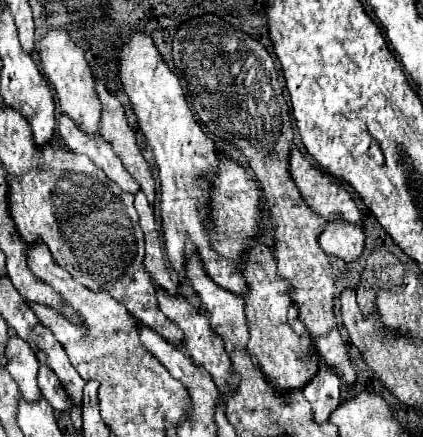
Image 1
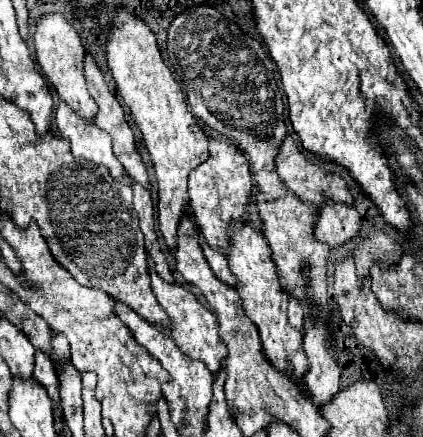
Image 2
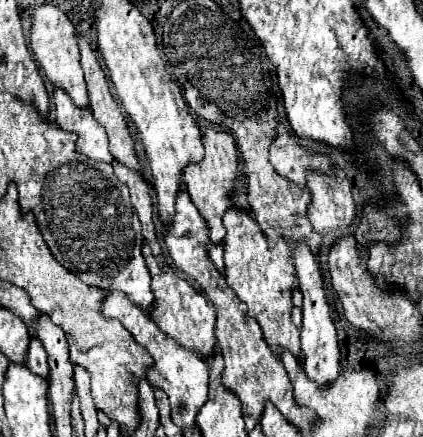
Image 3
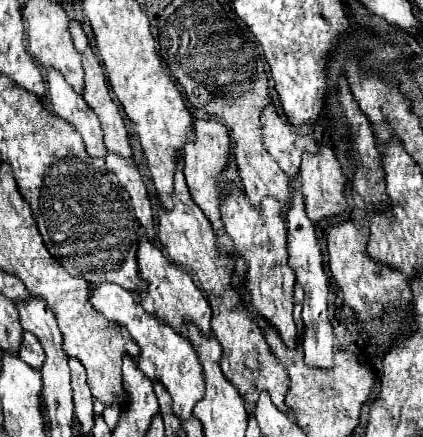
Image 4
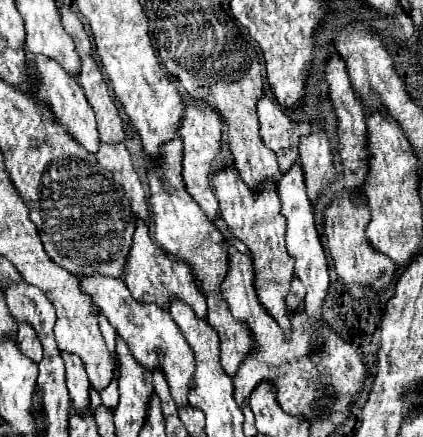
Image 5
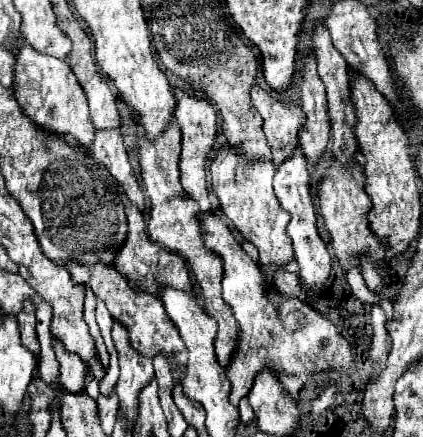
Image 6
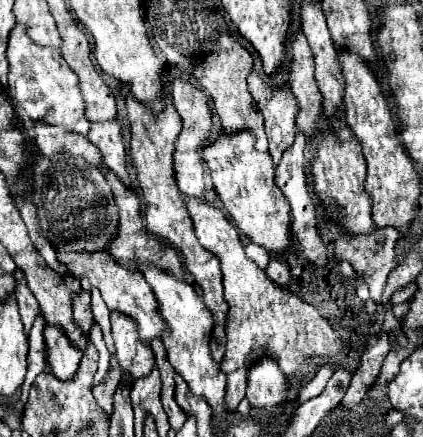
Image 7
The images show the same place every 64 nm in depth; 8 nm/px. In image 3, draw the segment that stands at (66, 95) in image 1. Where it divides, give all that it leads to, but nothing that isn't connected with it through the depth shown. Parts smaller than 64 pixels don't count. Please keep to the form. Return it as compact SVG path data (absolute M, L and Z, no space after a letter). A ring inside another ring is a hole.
M40 6L32 12L32 30L30 30L30 48L34 52L36 62L42 66L48 80L64 90L78 108L90 108L86 82L80 68L80 50L74 38L74 24L66 18L66 14L56 6Z

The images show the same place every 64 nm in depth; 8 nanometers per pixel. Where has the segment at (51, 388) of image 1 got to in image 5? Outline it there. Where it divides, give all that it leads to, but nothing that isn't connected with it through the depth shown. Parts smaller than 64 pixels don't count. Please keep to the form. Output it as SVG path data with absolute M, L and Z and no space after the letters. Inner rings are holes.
M20 324L20 332L18 332L18 348L24 356L28 356L32 362L40 362L44 352L40 348L40 340L36 336L36 332L32 332L32 328L28 328L26 324Z

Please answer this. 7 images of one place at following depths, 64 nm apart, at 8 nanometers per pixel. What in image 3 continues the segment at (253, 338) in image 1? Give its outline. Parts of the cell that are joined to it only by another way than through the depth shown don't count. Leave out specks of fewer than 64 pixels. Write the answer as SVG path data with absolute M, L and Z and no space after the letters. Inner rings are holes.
M230 208L224 214L224 226L224 262L228 286L242 302L246 302L248 316L252 316L260 324L264 340L270 346L272 354L280 358L282 350L290 350L298 362L304 362L304 354L300 350L300 330L290 320L296 270L292 268L288 244L284 240L278 240L276 246L270 248L270 242L264 232L260 232L256 220L238 208Z

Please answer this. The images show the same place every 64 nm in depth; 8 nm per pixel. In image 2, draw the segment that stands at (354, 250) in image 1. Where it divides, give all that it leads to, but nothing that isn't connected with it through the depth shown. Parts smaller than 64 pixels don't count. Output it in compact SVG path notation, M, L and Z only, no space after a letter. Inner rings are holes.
M324 204L324 208L318 208L318 214L320 216L314 228L318 242L332 248L344 248L350 240L360 236L360 216L354 206Z

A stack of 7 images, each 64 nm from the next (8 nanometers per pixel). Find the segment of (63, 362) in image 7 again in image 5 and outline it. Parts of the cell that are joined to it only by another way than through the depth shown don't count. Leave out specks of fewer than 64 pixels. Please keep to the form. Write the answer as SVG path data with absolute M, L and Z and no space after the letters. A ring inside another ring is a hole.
M62 352L62 358L66 362L66 382L68 382L72 402L74 402L74 410L76 410L76 414L88 414L90 384L88 384L88 376L84 372L84 364L78 356L66 354L66 352Z

